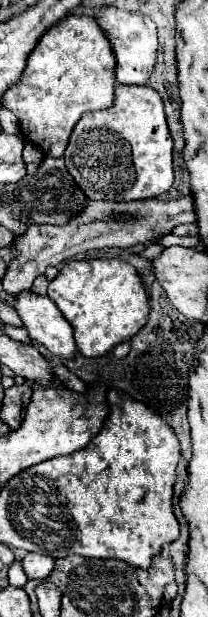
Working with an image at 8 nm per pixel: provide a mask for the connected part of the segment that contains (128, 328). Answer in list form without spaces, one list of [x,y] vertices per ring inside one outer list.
[[[122,259],[68,261],[48,285],[48,297],[74,329],[76,347],[84,357],[100,357],[114,345],[134,337],[148,321],[148,297],[136,269]]]

